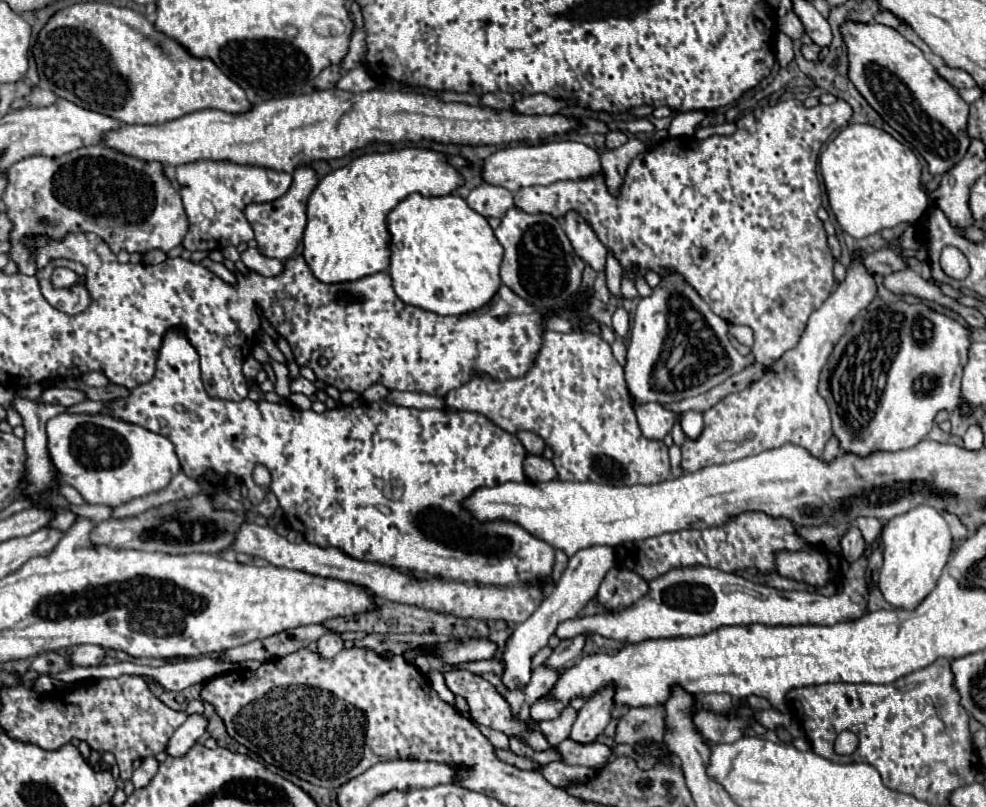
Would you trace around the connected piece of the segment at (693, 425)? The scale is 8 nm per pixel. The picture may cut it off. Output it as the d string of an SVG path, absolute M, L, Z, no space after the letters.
M685 412L681 418L681 428L685 432L685 436L689 438L699 438L701 430L703 430L703 418L701 412Z

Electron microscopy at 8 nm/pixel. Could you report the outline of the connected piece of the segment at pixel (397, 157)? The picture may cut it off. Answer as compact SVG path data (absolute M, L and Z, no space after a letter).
M403 148L387 154L367 154L351 162L345 168L339 168L327 174L315 186L307 202L307 228L303 236L303 258L311 268L313 276L325 284L353 282L377 272L383 272L389 266L389 232L385 228L385 214L393 210L409 194L419 192L421 196L445 196L451 194L457 186L463 184L463 178L445 162L445 156L427 148Z

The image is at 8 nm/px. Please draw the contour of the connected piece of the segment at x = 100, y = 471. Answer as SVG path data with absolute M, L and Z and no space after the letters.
M59 414L47 422L47 436L49 436L49 454L57 468L59 482L73 486L87 504L103 504L117 508L121 504L131 502L133 498L147 496L167 488L171 478L181 470L173 444L153 434L141 426L127 424L103 414Z

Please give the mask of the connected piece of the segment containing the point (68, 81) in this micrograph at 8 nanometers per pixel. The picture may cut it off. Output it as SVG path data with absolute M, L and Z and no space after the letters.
M85 2L59 10L39 32L33 56L41 88L49 88L59 98L121 120L123 124L163 124L205 108L217 108L229 114L243 114L253 108L243 88L227 78L211 60L193 58L175 40L157 32L143 14L105 2Z

